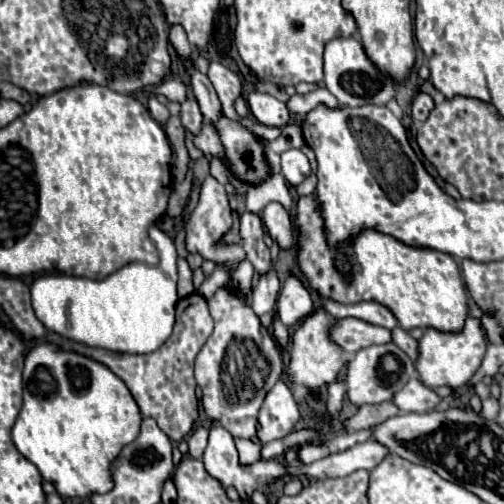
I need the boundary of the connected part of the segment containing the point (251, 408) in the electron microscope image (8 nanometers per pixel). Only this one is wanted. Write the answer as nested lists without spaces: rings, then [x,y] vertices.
[[[217,289],[217,293],[209,299],[209,311],[211,311],[211,317],[215,321],[215,331],[207,339],[207,343],[201,347],[201,351],[195,359],[195,379],[203,391],[203,397],[201,397],[203,409],[211,419],[219,421],[233,437],[251,439],[257,433],[259,407],[261,407],[267,391],[283,375],[281,349],[277,347],[271,333],[261,327],[259,317],[253,313],[253,309],[247,307],[235,293],[231,293],[227,289]]]

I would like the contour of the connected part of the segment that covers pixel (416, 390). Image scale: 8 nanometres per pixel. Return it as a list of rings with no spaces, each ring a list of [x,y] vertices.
[[[413,377],[395,397],[393,403],[403,411],[403,413],[425,413],[425,411],[433,411],[439,405],[441,397],[425,387],[425,383],[421,383],[421,379]]]

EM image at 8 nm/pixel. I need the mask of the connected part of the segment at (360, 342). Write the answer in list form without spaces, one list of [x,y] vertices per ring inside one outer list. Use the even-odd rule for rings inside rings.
[[[339,319],[331,329],[331,339],[343,347],[345,353],[357,353],[369,345],[391,343],[391,331],[379,325],[371,325],[359,319]]]

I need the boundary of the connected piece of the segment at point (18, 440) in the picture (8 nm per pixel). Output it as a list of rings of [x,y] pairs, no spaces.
[[[49,341],[37,343],[27,353],[27,357],[25,357],[25,369],[23,369],[23,407],[21,407],[19,417],[17,417],[15,425],[13,425],[13,443],[15,443],[15,447],[19,449],[19,453],[23,457],[27,457],[31,463],[37,465],[37,469],[43,475],[43,479],[55,483],[55,489],[57,489],[59,495],[63,495],[63,497],[89,497],[91,493],[105,493],[105,491],[109,491],[113,487],[109,463],[119,455],[121,447],[125,447],[127,443],[131,443],[139,435],[141,419],[143,419],[141,411],[139,411],[139,407],[137,407],[131,391],[127,389],[127,385],[109,367],[105,367],[103,363],[99,363],[99,361],[95,361],[91,357],[85,357],[81,353],[75,353],[75,351],[65,351],[59,345],[49,343]]]

